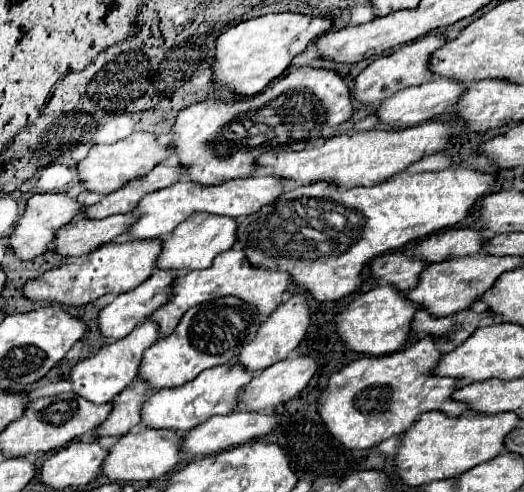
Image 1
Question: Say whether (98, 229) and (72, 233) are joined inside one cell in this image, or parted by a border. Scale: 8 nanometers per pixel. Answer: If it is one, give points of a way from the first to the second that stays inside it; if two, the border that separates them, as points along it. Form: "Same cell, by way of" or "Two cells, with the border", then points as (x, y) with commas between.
Same cell, by way of (85, 235)

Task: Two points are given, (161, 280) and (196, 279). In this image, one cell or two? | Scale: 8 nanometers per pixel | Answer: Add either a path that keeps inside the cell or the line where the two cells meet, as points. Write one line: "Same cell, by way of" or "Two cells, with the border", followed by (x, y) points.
Two cells, with the border (150, 319), (153, 312), (159, 310), (161, 306), (164, 306), (172, 299), (172, 283), (178, 273)

